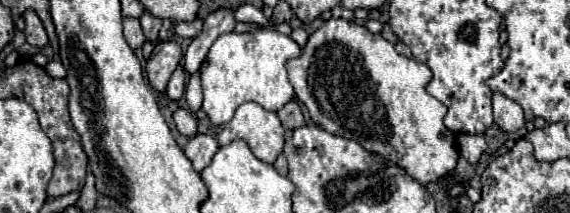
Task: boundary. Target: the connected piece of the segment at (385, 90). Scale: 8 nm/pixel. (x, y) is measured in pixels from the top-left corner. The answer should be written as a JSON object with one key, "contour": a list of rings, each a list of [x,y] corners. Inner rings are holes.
{"contour":[[[328,19],[308,37],[302,55],[286,63],[286,69],[296,97],[308,107],[310,117],[318,127],[332,135],[354,139],[366,147],[366,151],[374,151],[376,155],[382,155],[382,159],[398,163],[398,167],[422,185],[454,171],[460,151],[456,147],[456,135],[444,125],[446,105],[426,93],[426,85],[432,79],[430,67],[398,55],[394,45],[382,35],[374,35],[354,21]]]}

